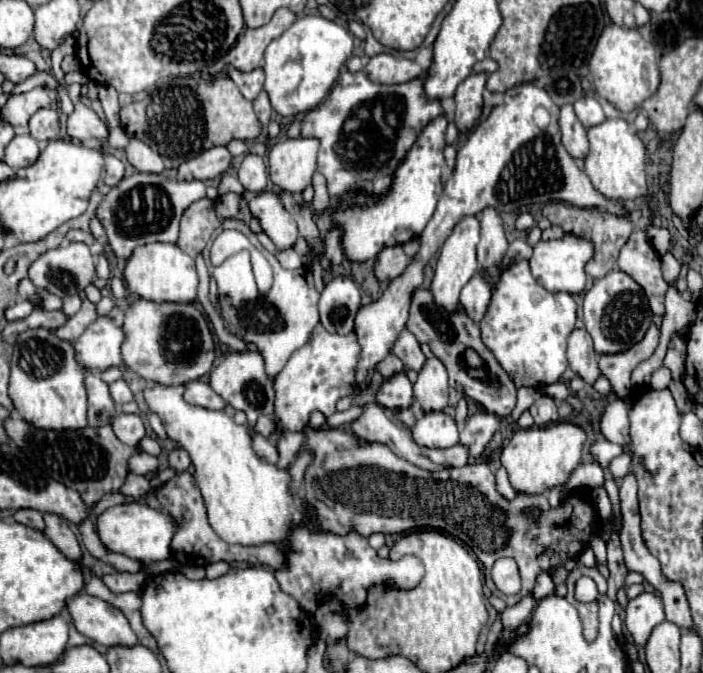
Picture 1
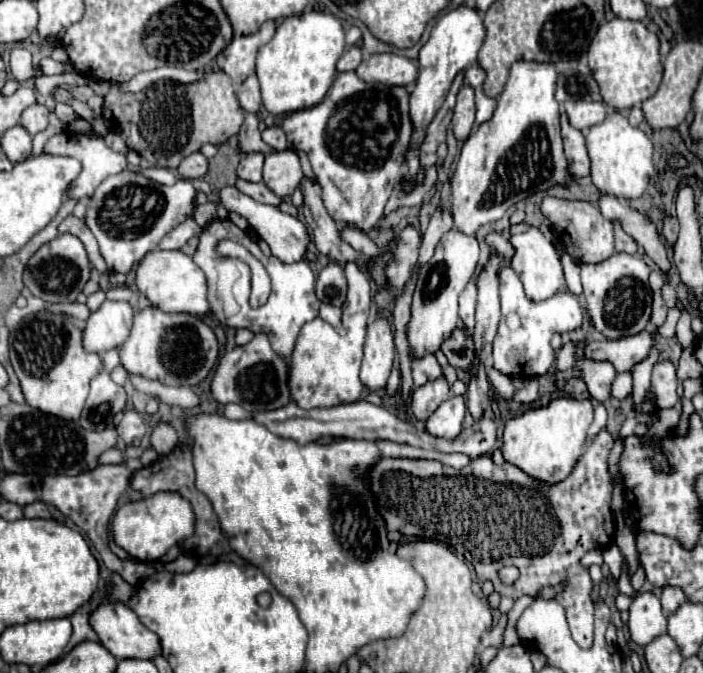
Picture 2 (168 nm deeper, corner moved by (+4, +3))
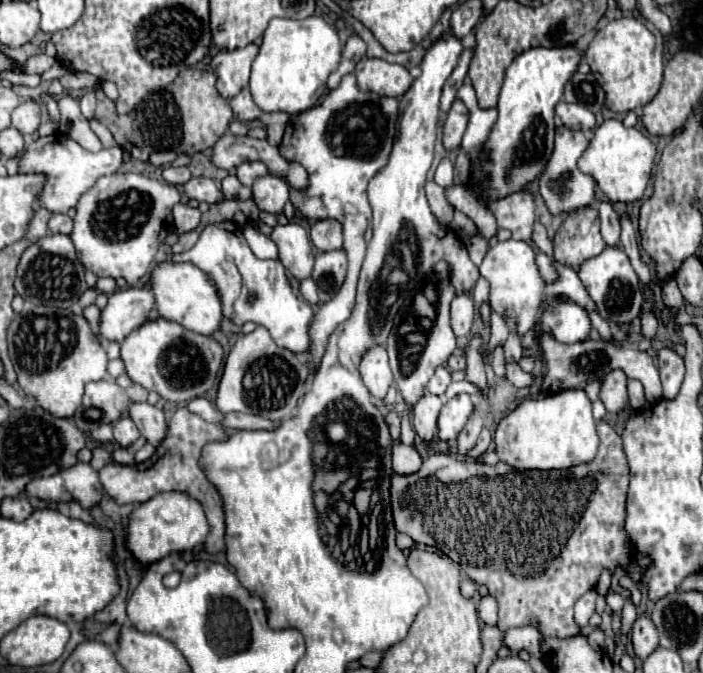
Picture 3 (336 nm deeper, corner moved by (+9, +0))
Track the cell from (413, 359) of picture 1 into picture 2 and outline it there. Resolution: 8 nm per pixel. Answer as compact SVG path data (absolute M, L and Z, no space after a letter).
M427 354L427 358L419 358L419 362L413 362L411 366L413 366L415 386L423 386L425 382L443 376L443 368L433 354Z

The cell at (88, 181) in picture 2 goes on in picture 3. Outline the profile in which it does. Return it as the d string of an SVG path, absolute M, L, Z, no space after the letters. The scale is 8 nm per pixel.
M54 133L50 137L36 139L26 153L20 157L20 173L44 173L46 183L42 189L42 203L52 213L68 213L68 209L76 207L82 193L86 193L98 177L112 175L122 165L122 149L120 147L108 147L98 153L82 149L76 141L62 133Z

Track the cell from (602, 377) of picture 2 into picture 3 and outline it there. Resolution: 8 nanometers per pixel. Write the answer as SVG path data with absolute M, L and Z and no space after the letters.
M620 369L610 371L602 379L600 387L600 399L610 413L620 413L622 409L628 407L628 393L626 393L626 375Z

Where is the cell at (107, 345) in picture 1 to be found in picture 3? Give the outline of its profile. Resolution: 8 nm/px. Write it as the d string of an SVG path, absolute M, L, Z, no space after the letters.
M118 289L108 297L108 305L100 313L98 339L120 343L148 319L152 307L154 295L150 289Z

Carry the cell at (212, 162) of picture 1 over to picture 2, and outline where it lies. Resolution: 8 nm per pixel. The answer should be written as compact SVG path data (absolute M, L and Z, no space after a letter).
M199 152L189 154L187 158L183 158L183 162L179 164L177 172L181 174L181 178L185 180L193 180L193 178L201 178L207 172L207 158Z

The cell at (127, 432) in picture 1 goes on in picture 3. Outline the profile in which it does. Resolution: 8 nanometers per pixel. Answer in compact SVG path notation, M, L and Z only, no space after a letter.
M122 417L114 423L114 439L120 447L128 447L132 445L136 439L140 437L138 427L134 425L134 421L130 417Z

